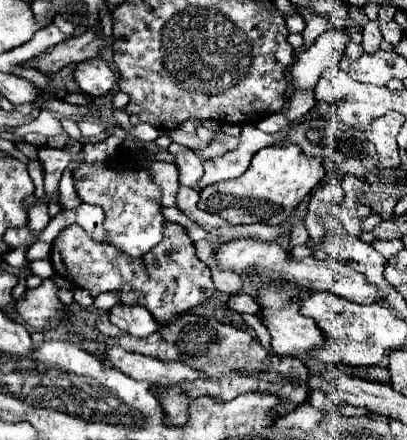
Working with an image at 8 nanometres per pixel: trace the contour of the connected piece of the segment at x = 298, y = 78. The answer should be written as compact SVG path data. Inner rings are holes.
M328 30L316 38L316 42L298 54L298 60L294 62L290 74L292 74L292 84L296 90L304 88L314 88L318 82L318 76L340 62L344 56L346 44L350 42L350 34L346 30Z

